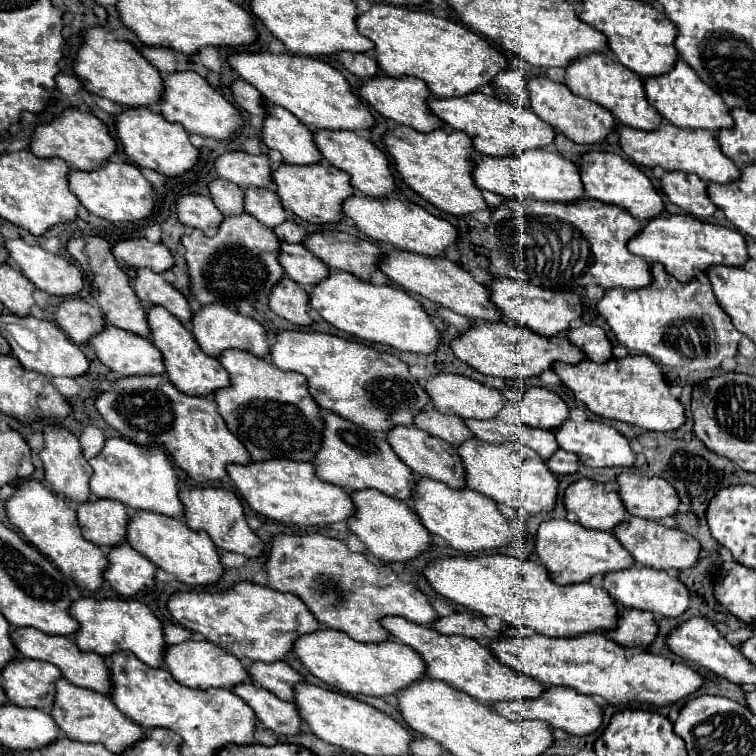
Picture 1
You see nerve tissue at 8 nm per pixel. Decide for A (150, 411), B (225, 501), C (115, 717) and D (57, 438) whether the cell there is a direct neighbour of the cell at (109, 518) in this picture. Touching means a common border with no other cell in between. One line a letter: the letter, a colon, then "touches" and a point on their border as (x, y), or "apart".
A: apart
B: apart
C: apart
D: touches (83, 501)

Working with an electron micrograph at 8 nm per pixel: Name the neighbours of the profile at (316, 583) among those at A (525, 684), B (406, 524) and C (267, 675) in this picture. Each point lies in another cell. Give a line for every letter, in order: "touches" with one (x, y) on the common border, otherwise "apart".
A: touches (399, 616)
B: touches (377, 560)
C: apart

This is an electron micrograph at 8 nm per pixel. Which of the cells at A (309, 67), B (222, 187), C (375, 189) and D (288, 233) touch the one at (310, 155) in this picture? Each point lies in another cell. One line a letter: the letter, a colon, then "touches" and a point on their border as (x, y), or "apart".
A: touches (292, 113)
B: apart
C: touches (316, 145)
D: apart

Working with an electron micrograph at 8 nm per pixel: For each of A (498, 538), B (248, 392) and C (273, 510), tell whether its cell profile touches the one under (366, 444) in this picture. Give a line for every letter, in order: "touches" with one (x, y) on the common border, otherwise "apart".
A: touches (412, 488)
B: touches (320, 435)
C: touches (326, 480)

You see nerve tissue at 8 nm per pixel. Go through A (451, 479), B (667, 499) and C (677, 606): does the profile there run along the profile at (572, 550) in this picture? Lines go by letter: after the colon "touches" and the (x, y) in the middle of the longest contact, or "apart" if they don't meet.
A: apart
B: apart
C: touches (616, 571)

